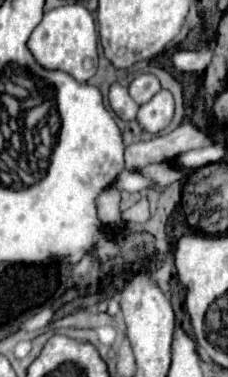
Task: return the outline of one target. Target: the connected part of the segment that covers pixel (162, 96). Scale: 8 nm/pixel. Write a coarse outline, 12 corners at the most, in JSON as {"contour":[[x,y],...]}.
{"contour":[[158,91],[138,111],[148,133],[162,131],[174,115],[170,91]]}

